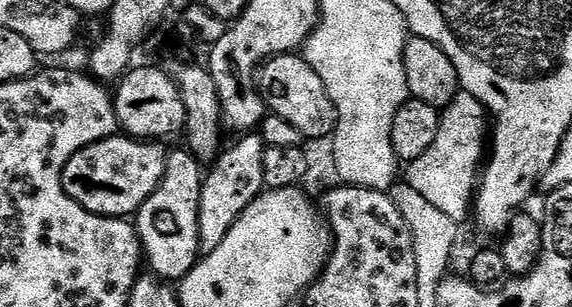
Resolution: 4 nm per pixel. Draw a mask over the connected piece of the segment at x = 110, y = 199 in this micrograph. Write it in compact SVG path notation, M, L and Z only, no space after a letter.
M114 134L105 140L88 144L86 148L79 150L69 159L63 170L61 181L65 192L75 202L79 202L79 206L83 206L96 216L132 217L151 198L153 192L156 192L161 185L161 180L165 177L167 152L161 147L160 143L134 140L124 134Z

